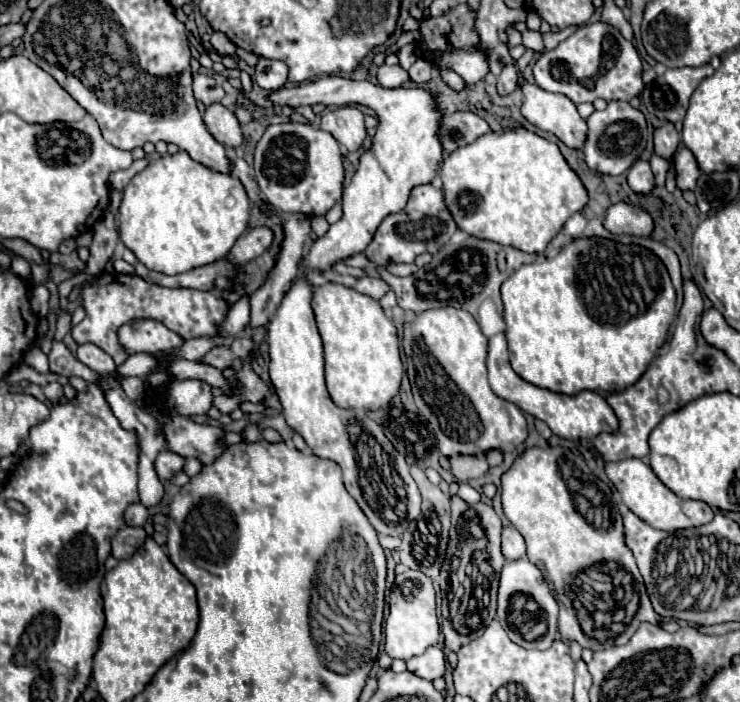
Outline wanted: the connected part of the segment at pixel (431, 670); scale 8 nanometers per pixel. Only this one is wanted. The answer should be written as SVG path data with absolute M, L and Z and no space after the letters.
M431 646L425 654L407 660L407 670L419 678L433 682L435 678L441 678L445 674L445 654L441 648Z

